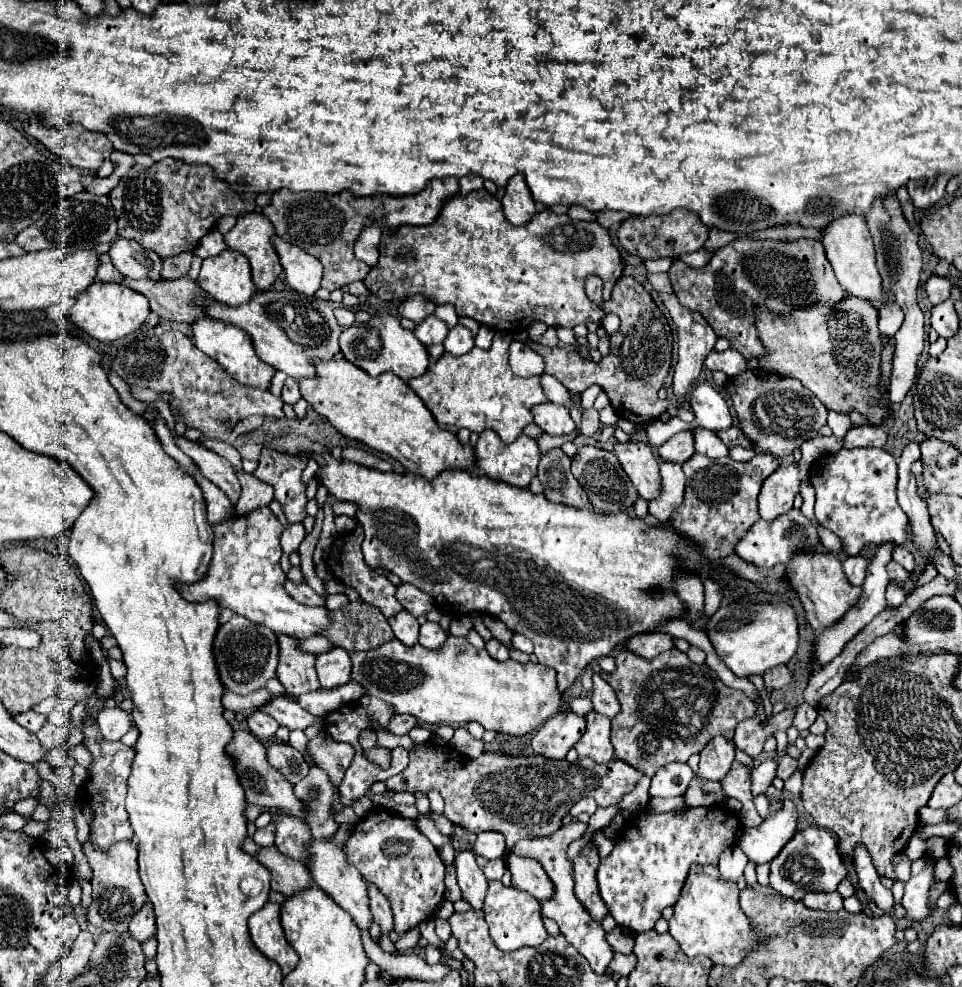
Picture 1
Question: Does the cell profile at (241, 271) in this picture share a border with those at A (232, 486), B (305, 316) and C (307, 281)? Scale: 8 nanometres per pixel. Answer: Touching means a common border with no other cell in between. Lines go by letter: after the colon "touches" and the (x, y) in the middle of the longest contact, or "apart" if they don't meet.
A: apart
B: touches (232, 305)
C: apart

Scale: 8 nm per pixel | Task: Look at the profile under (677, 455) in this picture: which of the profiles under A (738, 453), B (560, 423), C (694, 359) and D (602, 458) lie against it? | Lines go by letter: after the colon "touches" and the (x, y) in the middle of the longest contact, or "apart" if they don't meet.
A: apart
B: apart
C: apart
D: apart

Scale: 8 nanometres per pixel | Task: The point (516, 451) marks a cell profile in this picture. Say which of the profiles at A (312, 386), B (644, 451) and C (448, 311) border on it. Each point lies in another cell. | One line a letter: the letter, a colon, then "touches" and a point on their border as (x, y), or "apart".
A: touches (473, 458)
B: apart
C: apart

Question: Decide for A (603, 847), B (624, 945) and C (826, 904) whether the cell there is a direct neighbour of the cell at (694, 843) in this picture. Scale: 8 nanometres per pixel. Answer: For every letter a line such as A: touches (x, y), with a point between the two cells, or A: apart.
A: touches (610, 853)
B: touches (626, 927)
C: apart

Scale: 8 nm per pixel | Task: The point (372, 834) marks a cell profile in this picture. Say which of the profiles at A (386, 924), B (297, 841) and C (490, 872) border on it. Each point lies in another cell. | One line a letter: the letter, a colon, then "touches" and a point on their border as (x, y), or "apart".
A: touches (385, 899)
B: apart
C: apart

